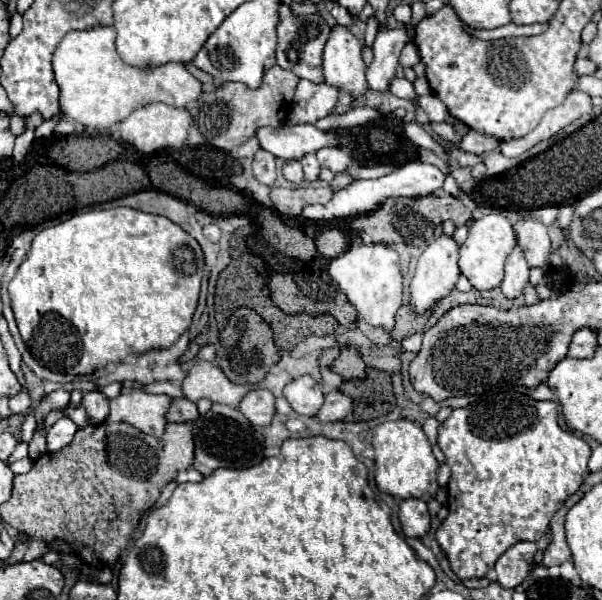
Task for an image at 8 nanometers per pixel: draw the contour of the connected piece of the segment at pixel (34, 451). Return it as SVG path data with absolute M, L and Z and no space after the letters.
M41 426L39 430L35 430L33 440L29 442L29 458L37 460L39 456L43 456L47 452L47 444L45 444L45 434L43 434L45 426Z

